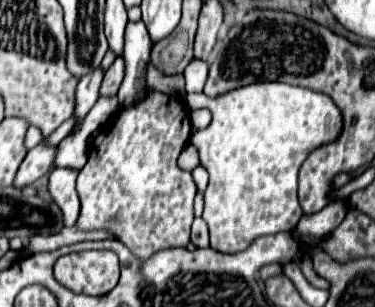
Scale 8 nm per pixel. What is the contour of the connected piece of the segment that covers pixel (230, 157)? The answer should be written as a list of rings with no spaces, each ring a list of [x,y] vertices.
[[[257,82],[217,98],[209,98],[205,94],[187,94],[185,104],[187,108],[207,108],[213,114],[211,124],[205,130],[195,130],[189,140],[199,150],[201,164],[209,172],[203,220],[211,232],[211,248],[217,252],[241,252],[257,236],[295,230],[301,218],[299,168],[315,148],[335,142],[343,130],[343,118],[335,102],[327,94],[307,88],[283,82]]]

